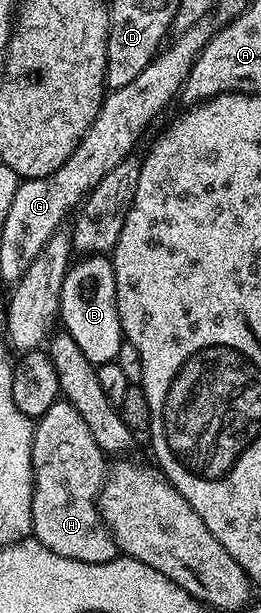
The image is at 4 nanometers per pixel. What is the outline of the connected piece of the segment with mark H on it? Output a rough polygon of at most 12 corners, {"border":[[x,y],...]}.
{"border":[[81,412],[35,423],[31,533],[49,552],[117,556],[101,524],[109,462]]}

